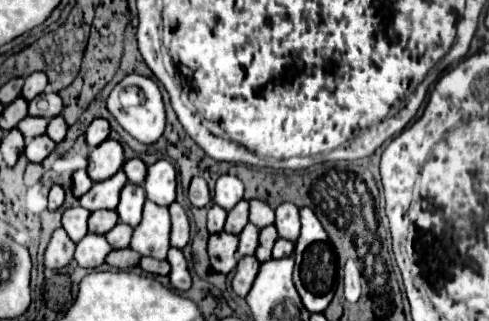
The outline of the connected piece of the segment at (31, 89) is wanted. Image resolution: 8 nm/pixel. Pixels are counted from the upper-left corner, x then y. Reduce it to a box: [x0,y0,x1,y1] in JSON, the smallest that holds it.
[22,72,48,100]

